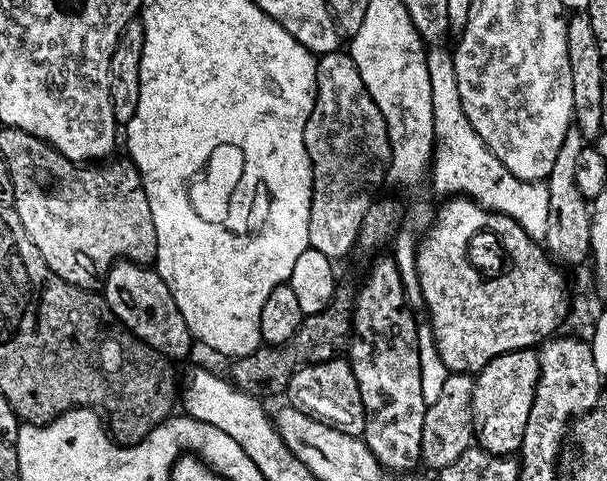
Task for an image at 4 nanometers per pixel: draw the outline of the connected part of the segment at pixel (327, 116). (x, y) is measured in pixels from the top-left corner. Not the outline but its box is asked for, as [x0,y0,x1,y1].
[304,48,392,259]

